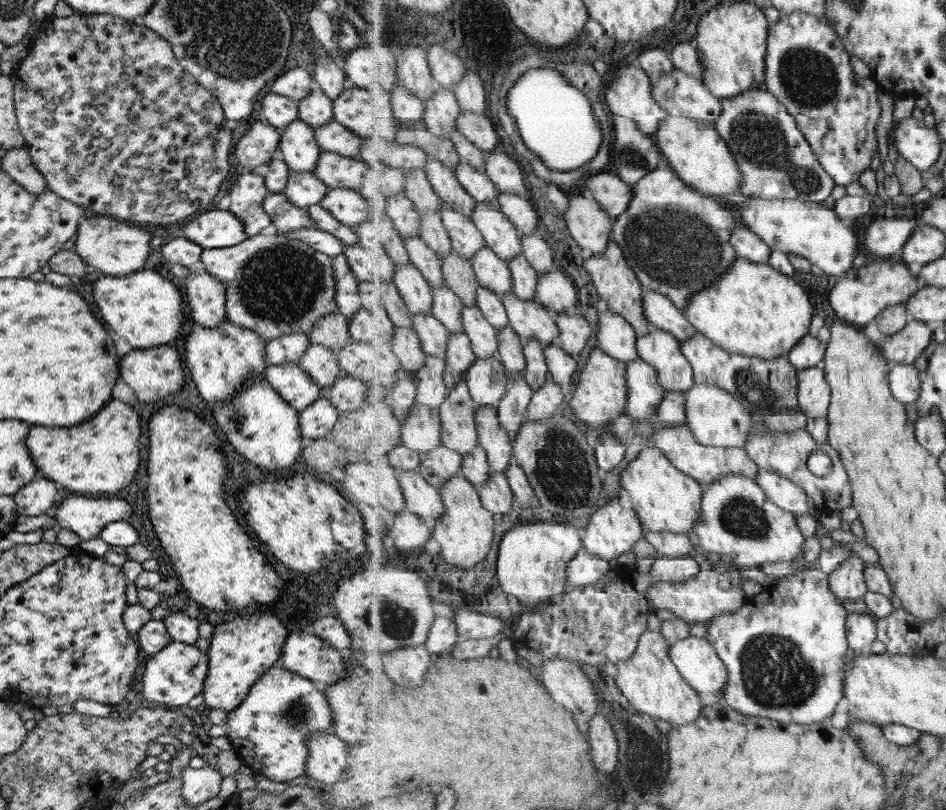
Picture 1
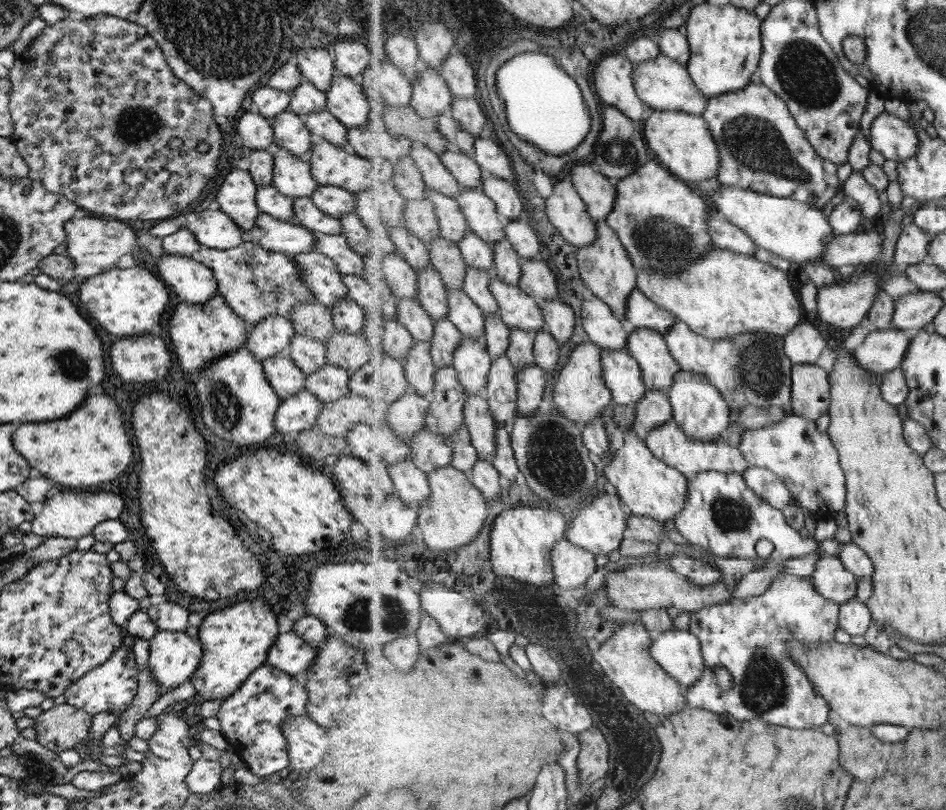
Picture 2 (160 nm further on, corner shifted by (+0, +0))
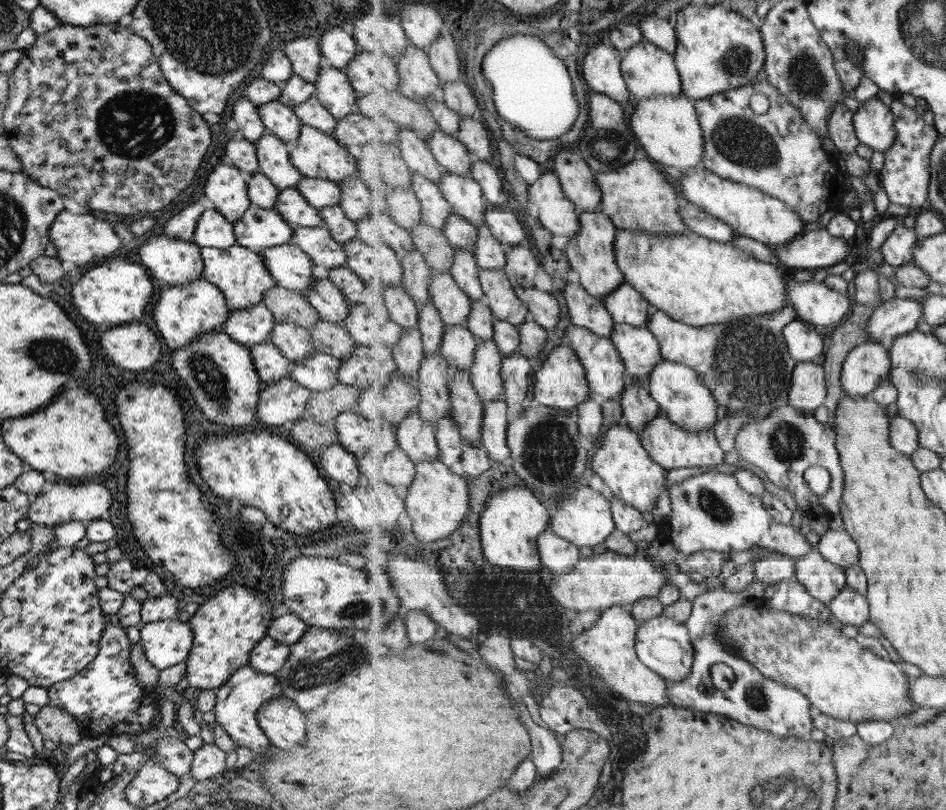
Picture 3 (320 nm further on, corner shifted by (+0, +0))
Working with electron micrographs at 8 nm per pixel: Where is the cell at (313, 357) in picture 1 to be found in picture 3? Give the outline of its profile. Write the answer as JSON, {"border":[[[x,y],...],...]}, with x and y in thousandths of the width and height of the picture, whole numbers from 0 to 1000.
{"border":[[[290,396],[283,423],[288,423],[299,441],[316,447],[329,440],[331,425],[326,406],[310,399]]]}

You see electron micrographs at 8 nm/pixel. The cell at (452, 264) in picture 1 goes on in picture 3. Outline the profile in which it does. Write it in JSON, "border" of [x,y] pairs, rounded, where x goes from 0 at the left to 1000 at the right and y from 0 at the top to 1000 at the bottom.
{"border":[[[443,275],[434,284],[437,301],[447,312],[449,321],[459,335],[475,338],[480,325],[482,307],[474,296],[474,291],[465,281]]]}

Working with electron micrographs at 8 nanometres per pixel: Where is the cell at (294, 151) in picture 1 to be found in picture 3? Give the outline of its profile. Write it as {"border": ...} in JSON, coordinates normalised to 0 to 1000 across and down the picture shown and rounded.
{"border":[[[289,123],[289,126],[276,128],[271,135],[283,163],[302,178],[311,175],[318,153],[308,133],[299,131],[294,123]]]}

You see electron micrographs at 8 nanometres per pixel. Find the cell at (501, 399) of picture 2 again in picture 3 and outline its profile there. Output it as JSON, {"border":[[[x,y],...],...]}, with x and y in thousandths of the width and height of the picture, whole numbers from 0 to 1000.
{"border":[[[506,420],[502,446],[496,454],[496,465],[511,496],[532,493],[533,469],[530,451],[534,440],[527,433],[522,420]]]}

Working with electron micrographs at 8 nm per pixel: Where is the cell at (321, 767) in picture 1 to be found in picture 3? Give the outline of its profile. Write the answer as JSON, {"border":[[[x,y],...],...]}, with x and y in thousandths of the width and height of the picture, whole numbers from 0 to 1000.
{"border":[[[301,858],[282,863],[271,877],[270,886],[279,910],[291,923],[314,927],[320,916],[321,883]]]}

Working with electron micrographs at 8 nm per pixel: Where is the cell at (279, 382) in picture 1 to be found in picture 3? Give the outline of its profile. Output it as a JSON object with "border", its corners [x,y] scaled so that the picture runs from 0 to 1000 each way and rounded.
{"border":[[[288,423],[267,425],[262,432],[271,463],[276,470],[288,473],[304,465],[309,447],[299,441]]]}

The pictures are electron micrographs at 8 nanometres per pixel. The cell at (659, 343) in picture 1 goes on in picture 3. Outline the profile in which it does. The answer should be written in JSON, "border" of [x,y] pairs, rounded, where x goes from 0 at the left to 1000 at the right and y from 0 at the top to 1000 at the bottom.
{"border":[[[650,399],[648,423],[662,452],[662,459],[670,474],[682,475],[692,452],[701,447],[697,420],[684,404]]]}

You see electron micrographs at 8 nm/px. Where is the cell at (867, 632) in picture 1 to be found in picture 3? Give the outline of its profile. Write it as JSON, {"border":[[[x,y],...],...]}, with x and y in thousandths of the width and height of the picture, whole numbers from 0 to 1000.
{"border":[[[895,723],[876,744],[879,758],[891,770],[904,774],[920,765],[918,737]]]}

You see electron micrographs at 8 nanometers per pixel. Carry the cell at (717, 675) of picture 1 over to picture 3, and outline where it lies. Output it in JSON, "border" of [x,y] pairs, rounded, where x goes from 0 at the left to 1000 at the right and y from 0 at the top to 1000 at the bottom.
{"border":[[[702,759],[683,767],[674,767],[672,801],[674,811],[705,841],[724,840],[734,825],[736,802],[727,773]]]}

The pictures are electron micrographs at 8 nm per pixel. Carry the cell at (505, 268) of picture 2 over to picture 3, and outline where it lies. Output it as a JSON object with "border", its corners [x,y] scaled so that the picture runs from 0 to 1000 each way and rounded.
{"border":[[[513,278],[505,281],[505,295],[500,312],[505,327],[513,332],[533,333],[536,326],[536,307]]]}

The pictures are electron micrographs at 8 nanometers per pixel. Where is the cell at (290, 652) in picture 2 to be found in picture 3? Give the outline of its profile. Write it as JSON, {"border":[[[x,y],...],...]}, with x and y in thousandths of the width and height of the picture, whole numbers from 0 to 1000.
{"border":[[[282,785],[275,788],[263,804],[261,821],[274,832],[288,832],[298,823],[305,799]]]}

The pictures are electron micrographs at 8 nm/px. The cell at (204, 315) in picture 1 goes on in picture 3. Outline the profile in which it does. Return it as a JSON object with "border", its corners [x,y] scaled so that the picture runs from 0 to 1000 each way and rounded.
{"border":[[[166,289],[147,305],[146,316],[159,342],[174,352],[193,353],[215,343],[211,305],[203,298]]]}

